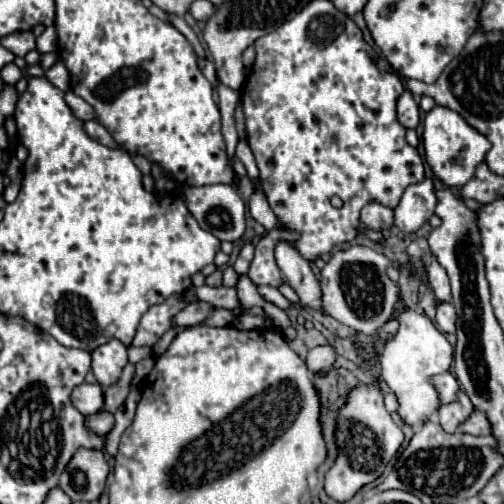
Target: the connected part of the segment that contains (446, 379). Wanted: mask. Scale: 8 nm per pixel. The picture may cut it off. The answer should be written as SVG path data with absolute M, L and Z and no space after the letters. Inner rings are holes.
M440 373L440 375L432 377L432 385L436 387L442 403L452 403L456 399L456 391L460 389L458 381L452 373Z

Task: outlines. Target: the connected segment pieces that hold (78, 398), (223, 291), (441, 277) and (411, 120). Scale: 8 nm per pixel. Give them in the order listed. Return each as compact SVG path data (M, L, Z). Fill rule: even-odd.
M82 383L72 391L72 405L82 413L82 415L92 415L98 413L104 407L104 395L100 385L88 385Z
M208 285L190 287L190 289L186 289L182 293L182 299L184 301L188 301L188 299L202 299L202 301L212 303L214 307L226 307L226 309L236 309L238 307L236 289L228 289L228 287L218 287L218 289L212 289Z
M432 259L430 267L428 267L428 281L436 293L436 297L440 301L450 301L452 299L452 293L450 293L450 281L448 281L448 275L446 271L438 265L436 259Z
M404 89L404 93L398 97L396 113L398 113L398 121L400 121L406 129L416 129L416 127L418 127L420 109L418 109L418 103L414 101L414 95L412 95L408 89Z

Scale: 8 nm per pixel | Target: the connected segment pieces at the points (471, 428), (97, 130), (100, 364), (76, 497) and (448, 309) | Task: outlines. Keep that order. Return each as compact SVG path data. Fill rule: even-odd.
M472 413L472 417L468 417L468 421L464 421L464 425L460 425L460 431L470 433L470 435L488 435L490 423L486 421L484 413Z
M84 121L84 131L94 139L94 141L100 141L102 145L106 147L118 147L118 143L110 137L110 133L96 121Z
M112 339L92 351L92 373L102 387L114 385L128 363L126 345Z
M78 449L60 475L58 487L72 501L96 501L104 491L108 463L98 449Z
M440 303L436 311L436 325L444 333L454 333L456 331L456 311L450 303Z

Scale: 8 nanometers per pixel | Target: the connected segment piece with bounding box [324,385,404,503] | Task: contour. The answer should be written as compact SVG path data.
M362 385L356 387L350 395L346 405L338 413L338 431L336 431L336 445L338 445L338 459L326 473L326 493L344 503L354 497L354 493L372 483L376 477L382 475L386 463L396 455L404 441L400 427L392 421L390 413L384 409L382 395L376 385Z

